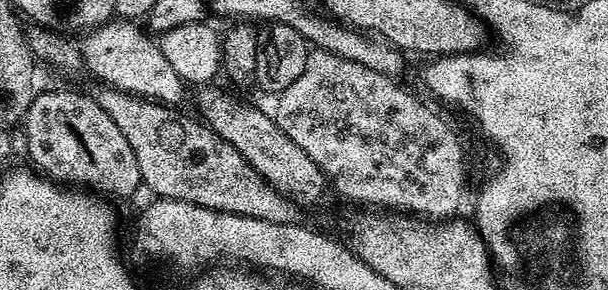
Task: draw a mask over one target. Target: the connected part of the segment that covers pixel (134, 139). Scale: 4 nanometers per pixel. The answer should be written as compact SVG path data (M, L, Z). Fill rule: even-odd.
M114 86L98 88L102 90L93 91L92 96L116 120L116 128L124 132L124 140L128 140L128 148L136 152L136 164L140 164L140 176L142 186L151 190L151 195L160 198L171 198L188 204L196 204L200 208L228 212L236 216L248 216L256 220L268 220L276 224L295 221L294 209L296 203L293 198L287 198L279 190L267 184L262 177L228 144L219 134L214 133L209 126L201 121L193 122L182 114L177 114L177 109L164 106L161 102L151 102L149 98L137 98L135 94L129 94L118 90Z

